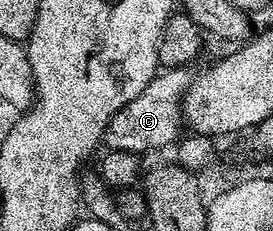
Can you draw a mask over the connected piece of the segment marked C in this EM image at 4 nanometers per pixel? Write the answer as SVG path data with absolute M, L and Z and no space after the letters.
M170 68L161 71L148 83L146 90L138 94L138 98L131 100L110 122L104 131L103 143L111 150L145 154L155 148L164 148L182 129L182 113L180 102L184 98L184 91L190 83L188 68Z

